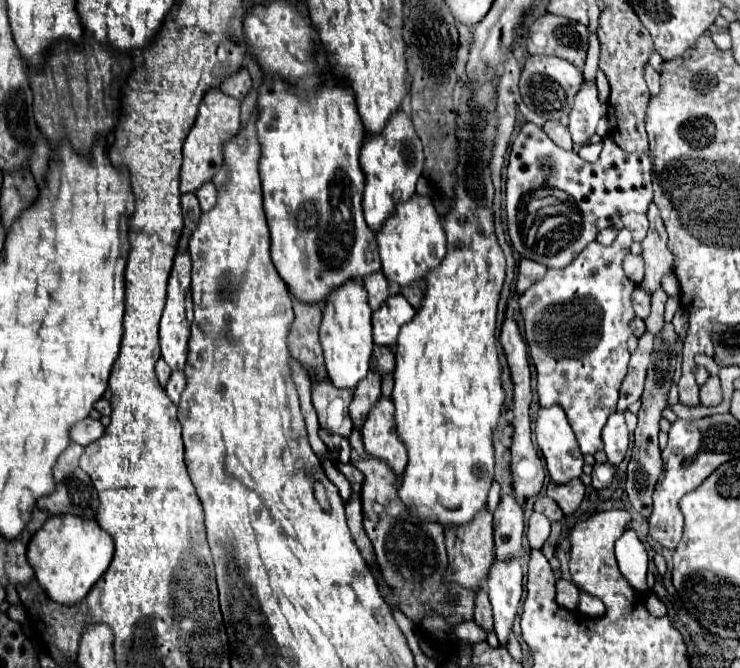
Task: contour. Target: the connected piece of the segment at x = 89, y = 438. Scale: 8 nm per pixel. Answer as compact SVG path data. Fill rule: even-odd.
M86 418L86 420L78 422L78 424L70 430L72 440L78 442L80 446L92 444L92 442L98 440L102 434L104 434L104 426L102 426L98 420L92 420L92 418Z

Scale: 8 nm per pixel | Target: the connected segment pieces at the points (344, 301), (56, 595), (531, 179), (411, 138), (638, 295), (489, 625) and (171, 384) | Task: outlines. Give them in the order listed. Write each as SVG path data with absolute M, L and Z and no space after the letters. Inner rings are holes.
M346 282L330 294L322 314L320 342L324 350L328 378L336 388L356 390L358 382L370 372L370 358L374 348L370 318L372 310L366 302L366 290L362 282Z
M70 514L50 516L46 524L32 536L28 544L28 562L38 584L48 598L62 606L74 606L92 590L100 576L108 570L114 556L114 542L94 520L74 518Z
M530 122L522 126L516 140L512 142L506 180L506 222L512 248L524 258L542 262L548 268L564 268L596 238L602 226L612 226L628 212L646 212L650 202L652 162L648 154L626 154L608 136L604 138L602 154L594 164L582 160L574 150L568 152L558 148L542 128Z
M398 112L390 118L390 122L384 126L382 134L378 138L368 138L362 154L360 154L360 166L366 176L366 188L364 188L364 218L370 230L378 232L388 218L392 218L398 204L408 202L416 194L416 182L422 174L422 142L416 136L412 128L412 120Z
M636 288L634 292L634 310L636 310L636 316L642 320L648 318L650 314L650 296L646 296L642 288Z
M480 590L476 594L476 608L474 608L474 622L486 632L494 632L494 620L492 620L492 606L488 600L486 590Z
M172 372L170 380L168 380L168 384L166 384L166 394L168 394L168 398L170 398L174 404L180 402L180 392L182 392L182 388L186 388L186 376L184 376L184 372Z

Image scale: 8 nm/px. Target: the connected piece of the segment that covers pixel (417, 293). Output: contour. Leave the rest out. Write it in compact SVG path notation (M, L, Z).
M420 280L420 282L416 282L416 284L408 286L408 288L404 288L404 290L402 290L402 294L406 296L406 300L408 300L414 308L420 308L422 298L424 298L424 290L426 290L426 282L424 282L424 280Z

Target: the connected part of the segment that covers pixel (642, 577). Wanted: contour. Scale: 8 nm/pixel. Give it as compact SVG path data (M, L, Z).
M626 530L615 543L615 556L618 567L628 584L634 590L646 592L646 568L648 556L644 544L638 540L634 530Z

